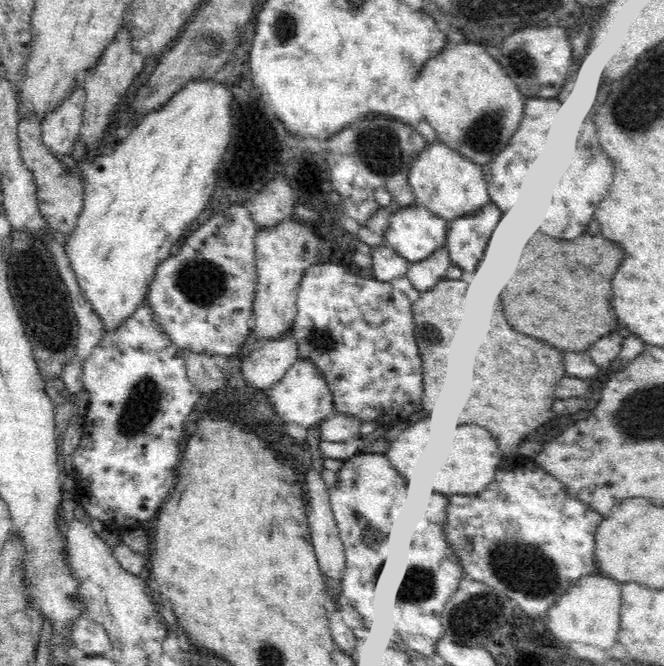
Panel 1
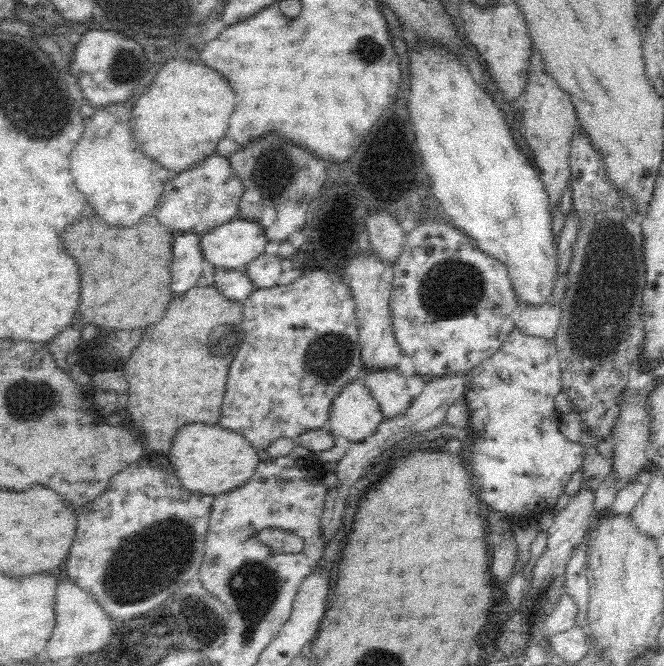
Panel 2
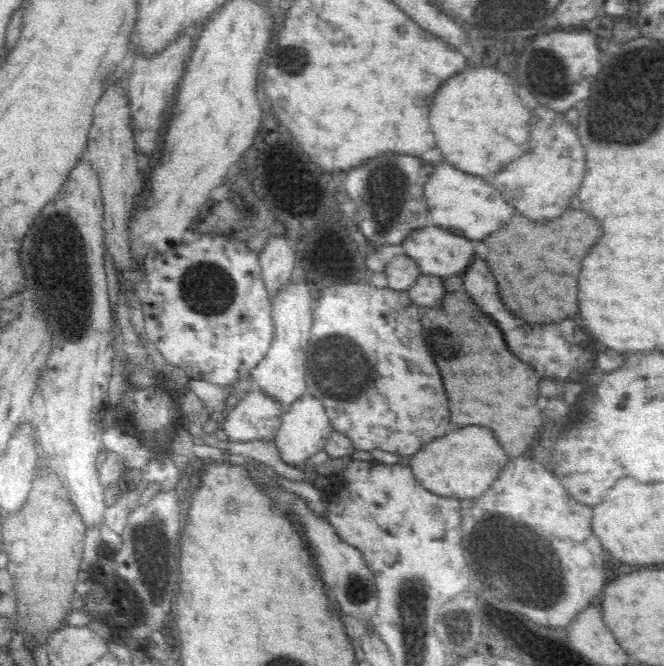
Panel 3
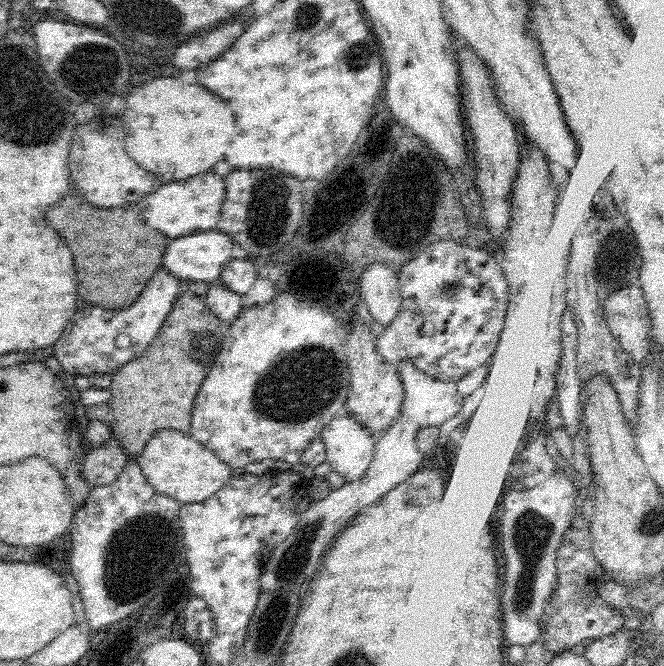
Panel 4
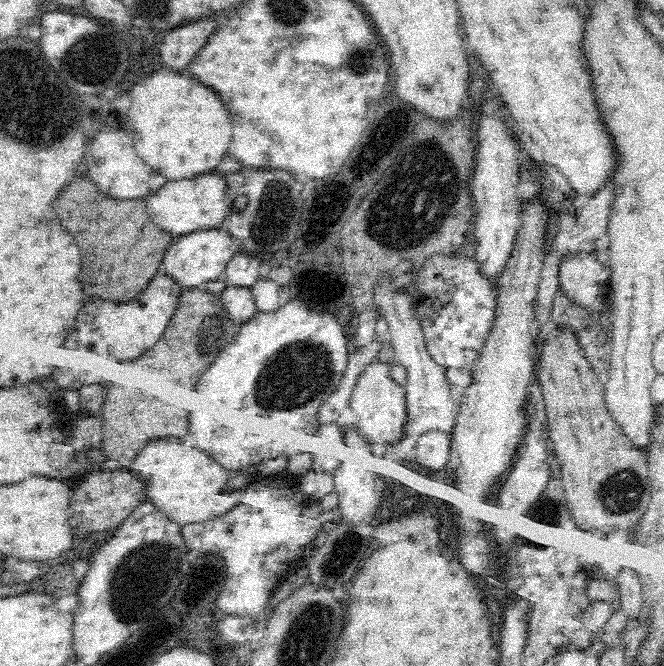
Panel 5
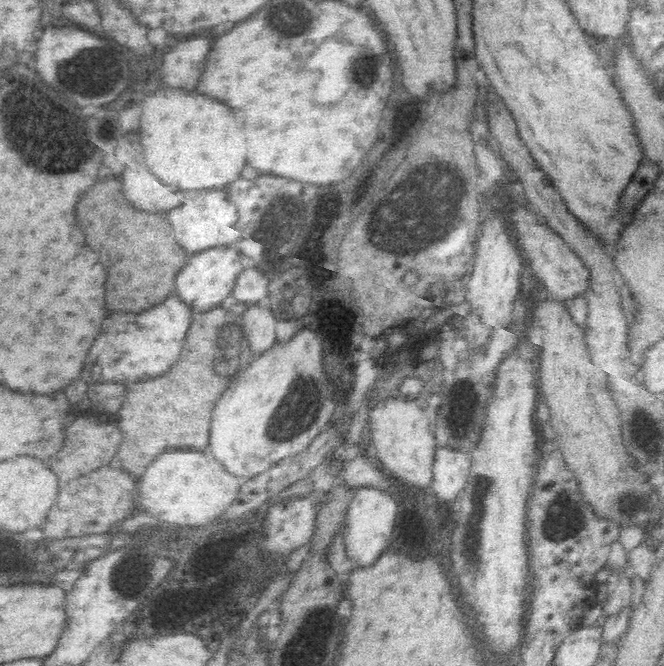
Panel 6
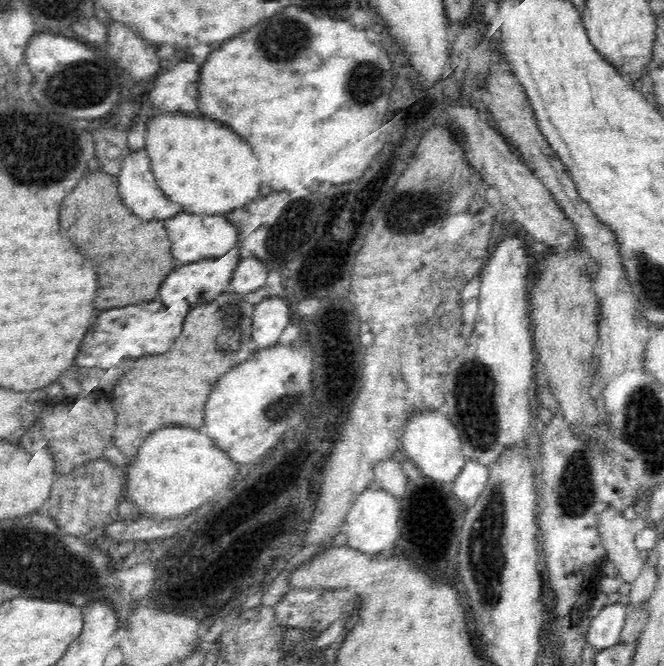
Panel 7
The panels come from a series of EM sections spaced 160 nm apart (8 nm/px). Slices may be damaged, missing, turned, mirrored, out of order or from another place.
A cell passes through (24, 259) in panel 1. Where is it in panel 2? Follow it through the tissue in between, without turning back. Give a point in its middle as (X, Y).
(605, 286)

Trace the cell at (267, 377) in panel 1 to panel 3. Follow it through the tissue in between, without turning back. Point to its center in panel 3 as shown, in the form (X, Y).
(256, 419)

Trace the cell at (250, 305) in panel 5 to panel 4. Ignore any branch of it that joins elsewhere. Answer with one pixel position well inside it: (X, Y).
(225, 305)

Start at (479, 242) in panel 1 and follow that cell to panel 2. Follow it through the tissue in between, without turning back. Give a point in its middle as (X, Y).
(188, 262)

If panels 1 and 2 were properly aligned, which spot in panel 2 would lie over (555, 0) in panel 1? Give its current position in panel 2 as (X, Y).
(99, 4)

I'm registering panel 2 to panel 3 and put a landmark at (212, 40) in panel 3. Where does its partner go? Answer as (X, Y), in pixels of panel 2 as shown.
(451, 40)

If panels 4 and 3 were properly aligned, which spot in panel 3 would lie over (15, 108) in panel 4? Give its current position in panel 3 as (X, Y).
(630, 118)

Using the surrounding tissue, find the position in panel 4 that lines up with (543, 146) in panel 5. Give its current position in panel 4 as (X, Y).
(535, 149)

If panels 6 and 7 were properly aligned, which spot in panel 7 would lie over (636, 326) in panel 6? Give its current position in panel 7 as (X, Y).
(650, 299)

